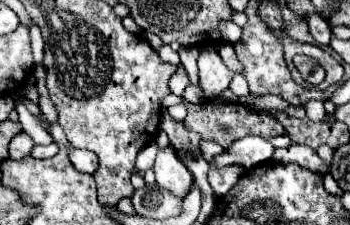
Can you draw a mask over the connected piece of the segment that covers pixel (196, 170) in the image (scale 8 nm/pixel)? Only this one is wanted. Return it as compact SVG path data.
M163 110L163 116L161 116L161 124L159 124L159 128L167 132L173 150L175 150L177 156L183 160L183 164L187 166L187 170L193 174L193 178L195 178L195 186L197 186L197 188L201 186L201 188L203 188L201 192L211 194L213 190L209 188L209 182L207 182L209 164L207 164L207 160L201 156L201 148L199 148L201 136L195 134L195 132L185 130L183 124L171 120L169 114L167 114L165 110Z

